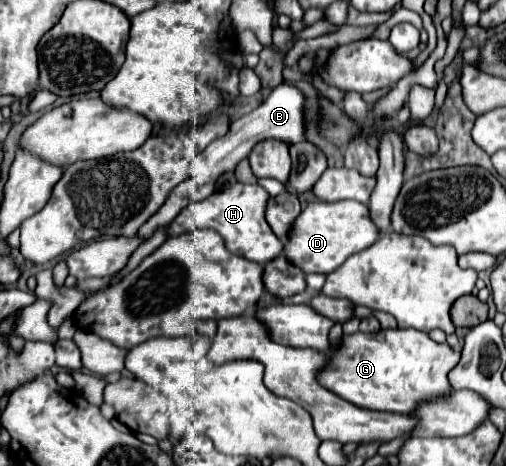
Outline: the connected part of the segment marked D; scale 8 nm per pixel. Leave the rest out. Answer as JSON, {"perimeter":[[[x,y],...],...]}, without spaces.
{"perimeter":[[[354,200],[340,202],[310,202],[302,214],[296,218],[290,238],[284,244],[284,252],[288,260],[300,266],[304,272],[322,272],[330,274],[338,270],[348,256],[370,248],[380,238],[378,226],[370,218],[368,204]]]}

